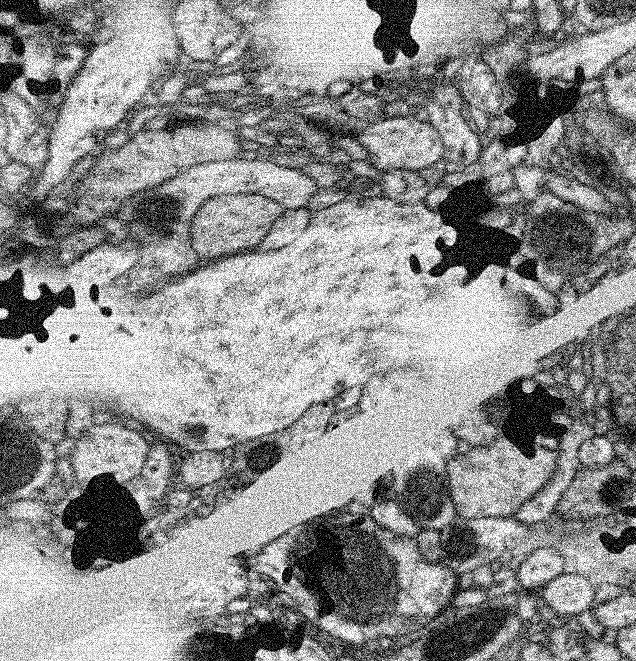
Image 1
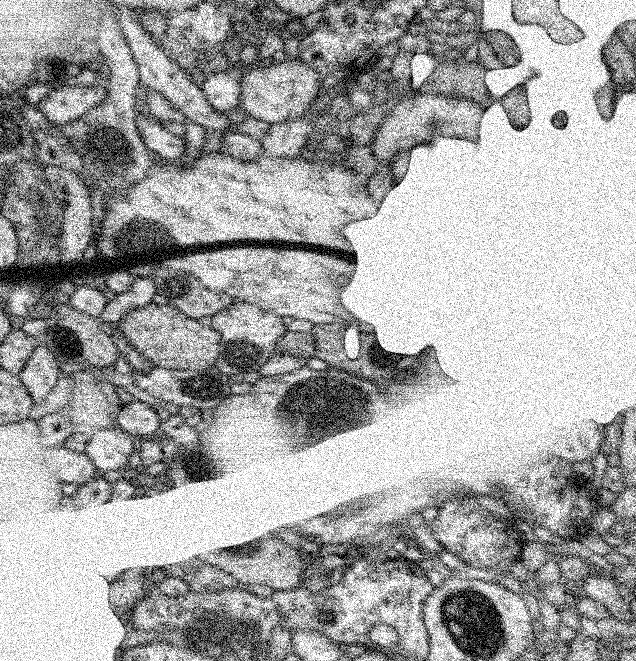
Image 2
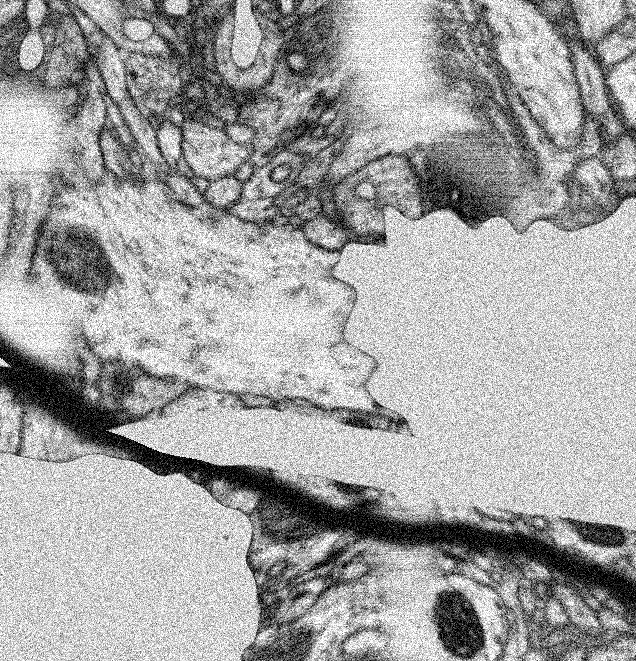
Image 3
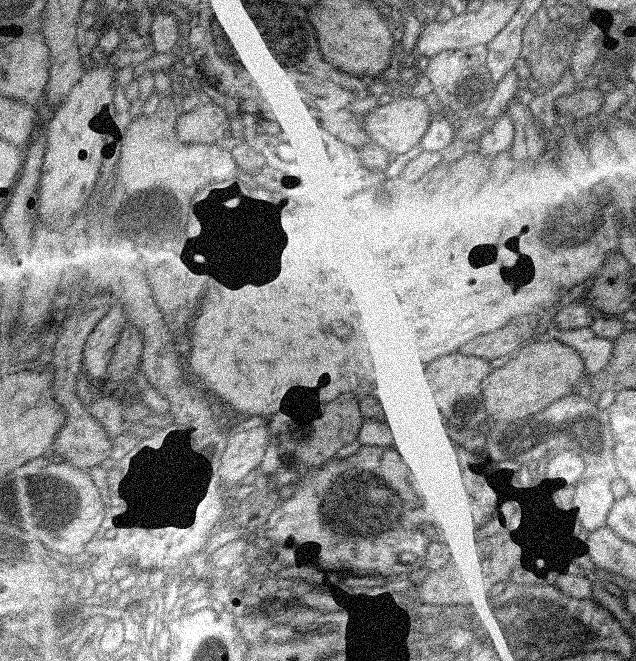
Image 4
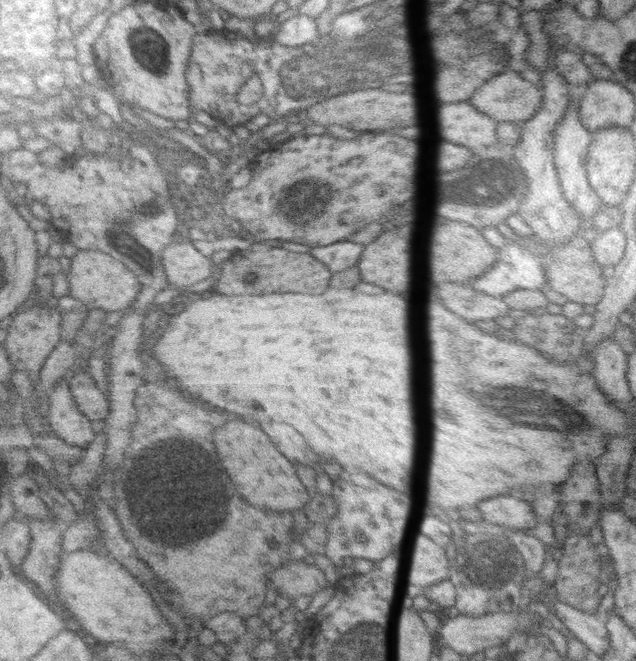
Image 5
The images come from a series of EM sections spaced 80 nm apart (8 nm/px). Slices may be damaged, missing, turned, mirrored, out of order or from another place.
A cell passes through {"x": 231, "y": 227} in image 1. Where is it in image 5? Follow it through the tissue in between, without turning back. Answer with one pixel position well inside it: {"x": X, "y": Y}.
{"x": 262, "y": 472}

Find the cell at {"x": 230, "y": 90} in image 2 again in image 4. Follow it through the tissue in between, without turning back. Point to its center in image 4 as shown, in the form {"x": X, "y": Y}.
{"x": 439, "y": 136}

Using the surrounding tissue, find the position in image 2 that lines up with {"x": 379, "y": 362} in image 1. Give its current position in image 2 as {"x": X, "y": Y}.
{"x": 272, "y": 299}

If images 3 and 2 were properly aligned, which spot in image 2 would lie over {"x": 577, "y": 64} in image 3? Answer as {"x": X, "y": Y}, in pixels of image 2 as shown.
{"x": 609, "y": 52}

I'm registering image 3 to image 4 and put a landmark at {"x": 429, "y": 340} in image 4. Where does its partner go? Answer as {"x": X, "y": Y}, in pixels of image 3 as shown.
{"x": 219, "y": 371}

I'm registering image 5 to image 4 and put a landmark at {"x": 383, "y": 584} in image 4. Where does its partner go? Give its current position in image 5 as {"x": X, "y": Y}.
{"x": 292, "y": 132}

